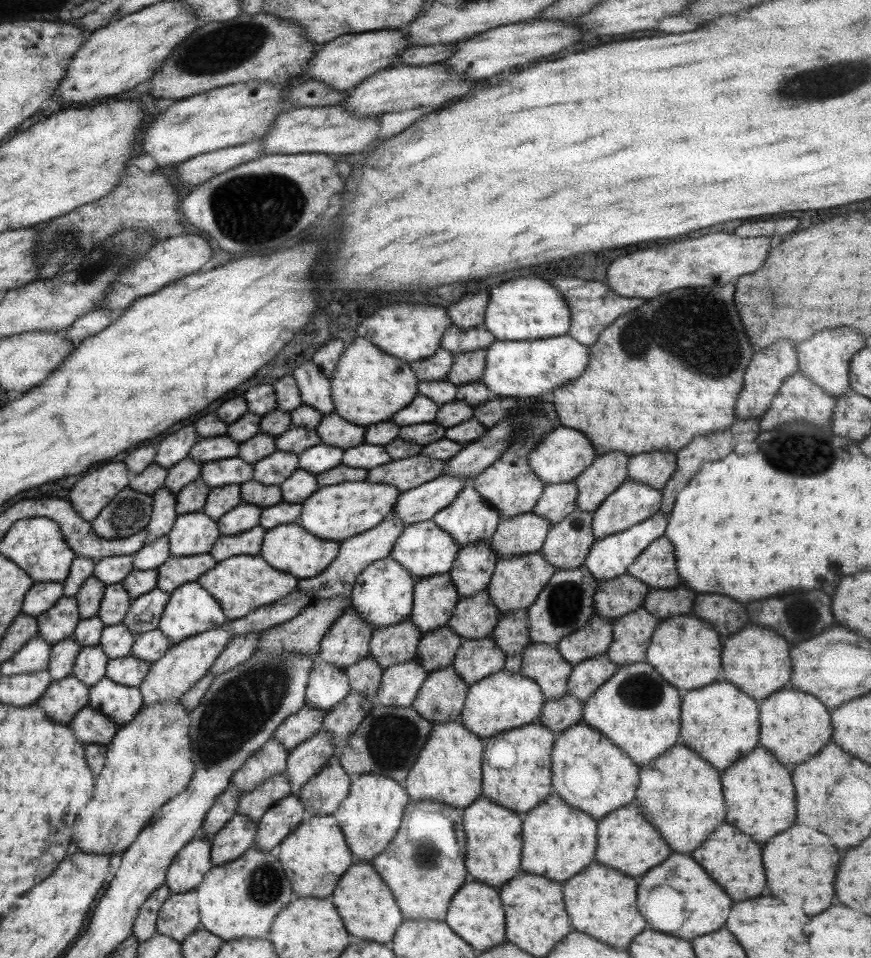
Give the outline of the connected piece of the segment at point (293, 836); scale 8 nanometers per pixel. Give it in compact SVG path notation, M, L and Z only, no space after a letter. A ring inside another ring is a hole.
M331 814L306 816L296 830L288 834L281 843L274 855L278 858L285 877L289 879L291 890L298 897L305 896L329 896L339 877L349 868L351 864L351 851L345 843L342 831Z

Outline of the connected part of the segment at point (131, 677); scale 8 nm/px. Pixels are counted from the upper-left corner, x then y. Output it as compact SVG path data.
M131 654L109 659L105 665L105 678L113 680L115 684L138 687L150 666L151 663L143 662Z

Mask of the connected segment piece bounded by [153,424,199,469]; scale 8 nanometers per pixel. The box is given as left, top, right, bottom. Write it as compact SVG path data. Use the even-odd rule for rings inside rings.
M186 425L159 442L153 462L168 469L188 456L189 450L199 439L194 425Z

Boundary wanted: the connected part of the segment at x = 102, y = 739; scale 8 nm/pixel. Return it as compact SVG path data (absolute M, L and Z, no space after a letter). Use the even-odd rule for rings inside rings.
M88 705L80 708L67 726L73 736L84 745L107 745L118 729L113 718L109 718L107 714L104 715L99 710L89 708Z

